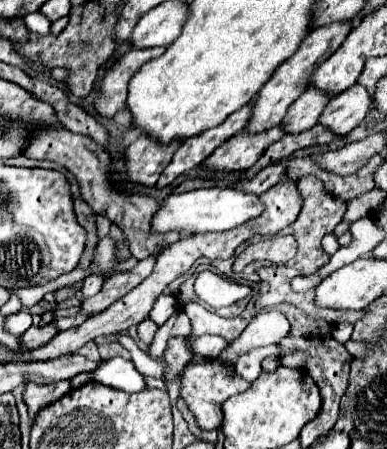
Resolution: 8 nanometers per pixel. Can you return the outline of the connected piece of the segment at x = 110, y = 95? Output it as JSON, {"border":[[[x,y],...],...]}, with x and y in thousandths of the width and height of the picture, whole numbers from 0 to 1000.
{"border":[[[390,105],[390,109],[344,109],[328,122],[307,127],[292,149],[271,163],[256,185],[256,216],[245,220],[245,243],[266,261],[297,261],[297,252],[328,243],[328,194],[333,176],[354,163],[354,154],[421,122],[432,105]]]}

